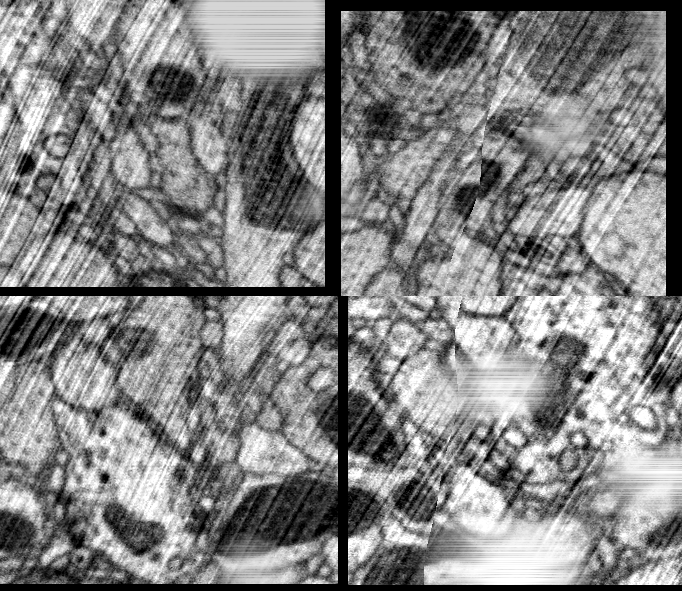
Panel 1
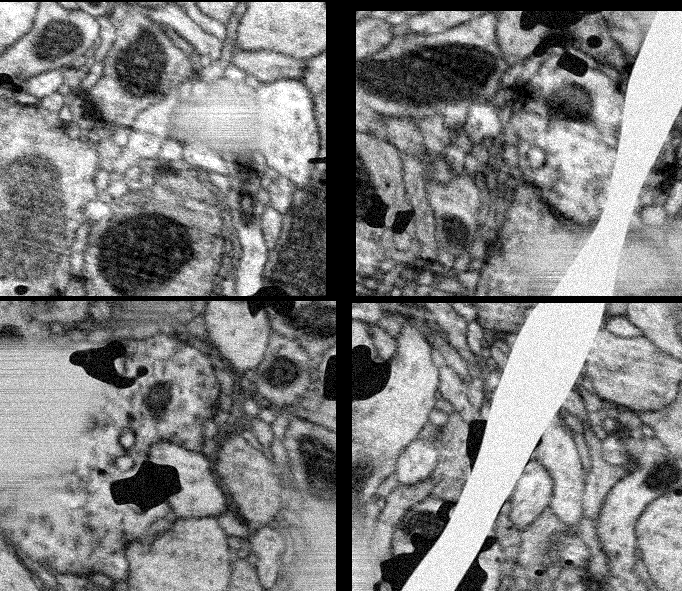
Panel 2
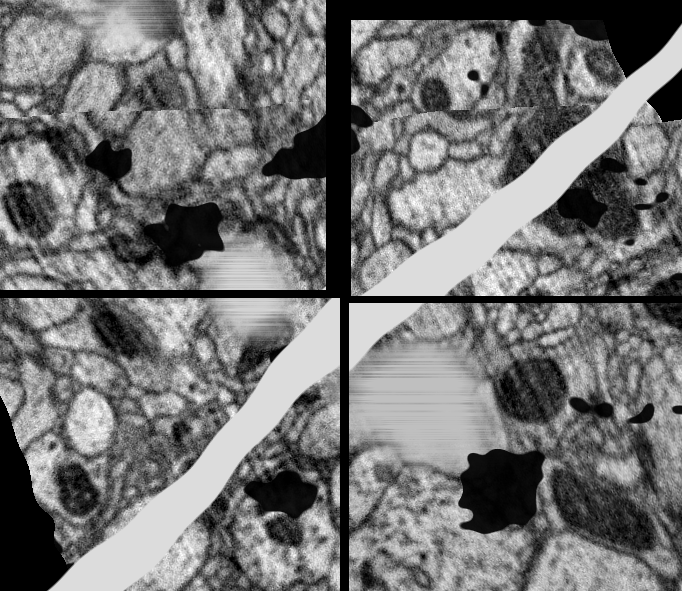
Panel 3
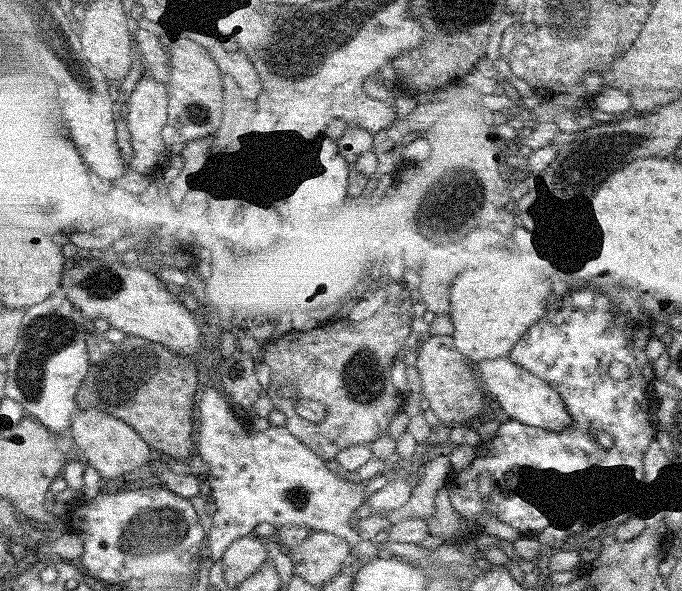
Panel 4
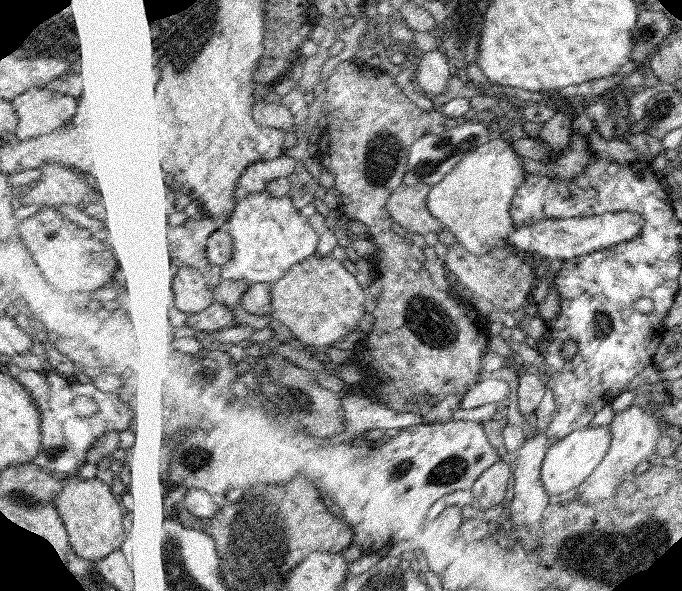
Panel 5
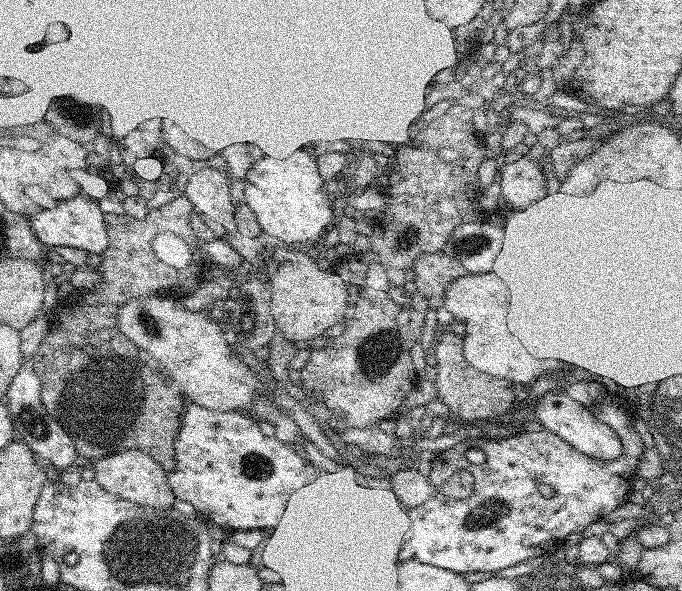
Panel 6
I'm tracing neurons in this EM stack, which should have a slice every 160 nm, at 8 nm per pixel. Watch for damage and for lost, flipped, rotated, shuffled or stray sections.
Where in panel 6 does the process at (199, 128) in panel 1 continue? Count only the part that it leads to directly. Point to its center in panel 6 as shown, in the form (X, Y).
(209, 189)

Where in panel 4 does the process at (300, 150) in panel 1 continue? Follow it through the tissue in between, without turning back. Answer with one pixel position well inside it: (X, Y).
(316, 183)

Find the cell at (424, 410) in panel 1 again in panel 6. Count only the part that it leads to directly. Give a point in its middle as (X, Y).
(468, 393)

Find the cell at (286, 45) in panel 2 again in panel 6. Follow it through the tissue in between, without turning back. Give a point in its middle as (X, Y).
(307, 297)

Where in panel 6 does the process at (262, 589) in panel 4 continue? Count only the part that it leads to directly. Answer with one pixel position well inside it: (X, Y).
(231, 582)

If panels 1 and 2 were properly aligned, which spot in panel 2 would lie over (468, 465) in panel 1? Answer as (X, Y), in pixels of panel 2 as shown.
(233, 380)

